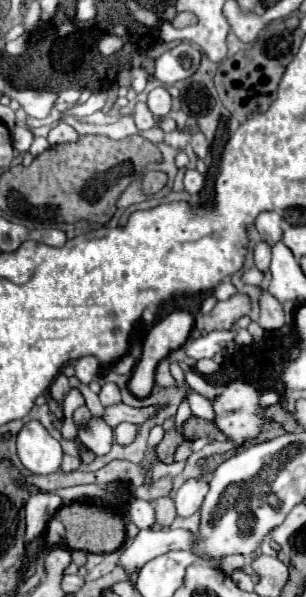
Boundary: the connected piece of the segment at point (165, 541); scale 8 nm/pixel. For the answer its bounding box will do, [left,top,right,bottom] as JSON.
[119,530,197,576]

